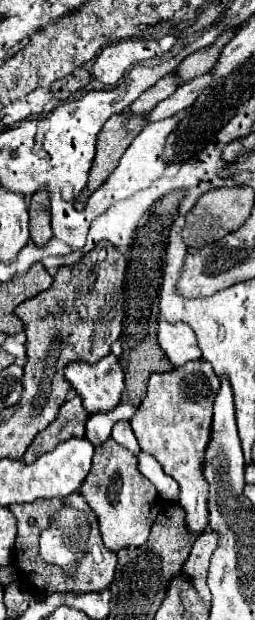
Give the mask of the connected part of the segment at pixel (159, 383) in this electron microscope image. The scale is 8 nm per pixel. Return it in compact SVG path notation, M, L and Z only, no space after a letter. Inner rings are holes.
M193 360L181 368L165 374L151 374L147 382L147 396L129 420L141 450L155 456L163 472L177 480L181 494L179 504L185 510L187 530L203 534L207 530L207 482L203 478L203 456L211 432L211 408L219 390L219 378L209 362Z

